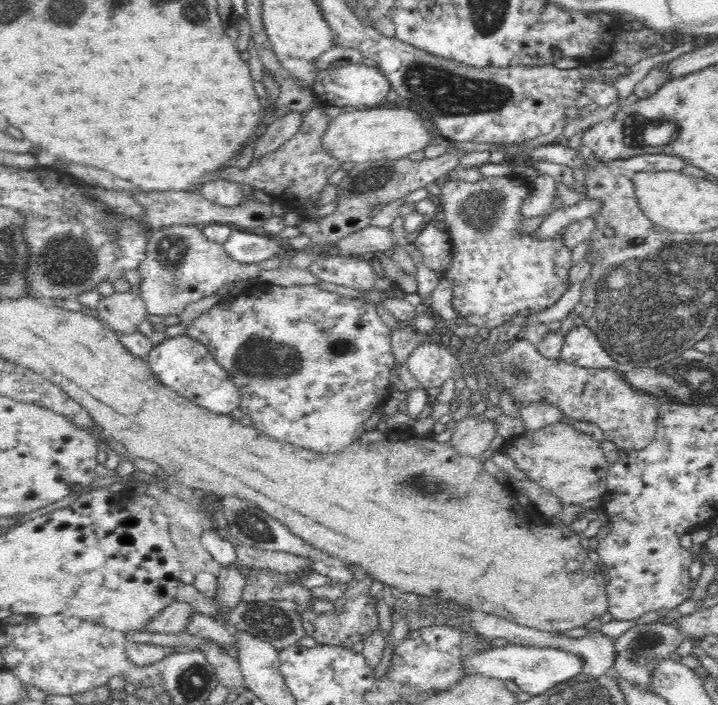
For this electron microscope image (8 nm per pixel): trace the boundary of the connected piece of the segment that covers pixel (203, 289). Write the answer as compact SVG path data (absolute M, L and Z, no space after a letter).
M190 225L164 226L148 234L145 257L140 264L139 295L145 302L147 314L179 316L192 302L216 294L229 282L258 278L260 264L244 264L233 260L223 245L207 239L203 229Z

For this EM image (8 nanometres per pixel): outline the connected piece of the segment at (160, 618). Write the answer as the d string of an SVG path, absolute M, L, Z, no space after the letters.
M174 602L153 619L150 624L144 626L144 630L161 633L188 632L188 622L195 614L195 609L184 602Z

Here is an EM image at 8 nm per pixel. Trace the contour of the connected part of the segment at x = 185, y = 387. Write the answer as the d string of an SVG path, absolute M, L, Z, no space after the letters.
M187 334L167 337L153 347L146 361L159 383L202 408L229 415L240 406L242 397L230 375L216 362L204 343Z

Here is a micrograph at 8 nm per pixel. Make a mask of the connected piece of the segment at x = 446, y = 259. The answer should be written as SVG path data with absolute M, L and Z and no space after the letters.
M427 221L422 230L411 239L422 253L422 262L428 269L439 276L444 276L450 270L453 250L448 229L438 230L433 221Z

